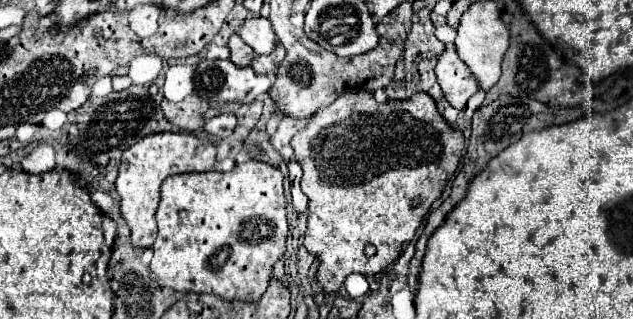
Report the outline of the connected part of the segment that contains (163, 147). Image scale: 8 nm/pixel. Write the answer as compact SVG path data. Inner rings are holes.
M154 133L146 135L130 149L122 153L120 171L116 179L116 191L122 197L122 217L126 219L132 231L132 245L138 249L152 247L156 239L156 207L160 201L160 185L166 177L178 173L194 171L212 171L216 163L216 147L210 137L196 137L188 133Z

